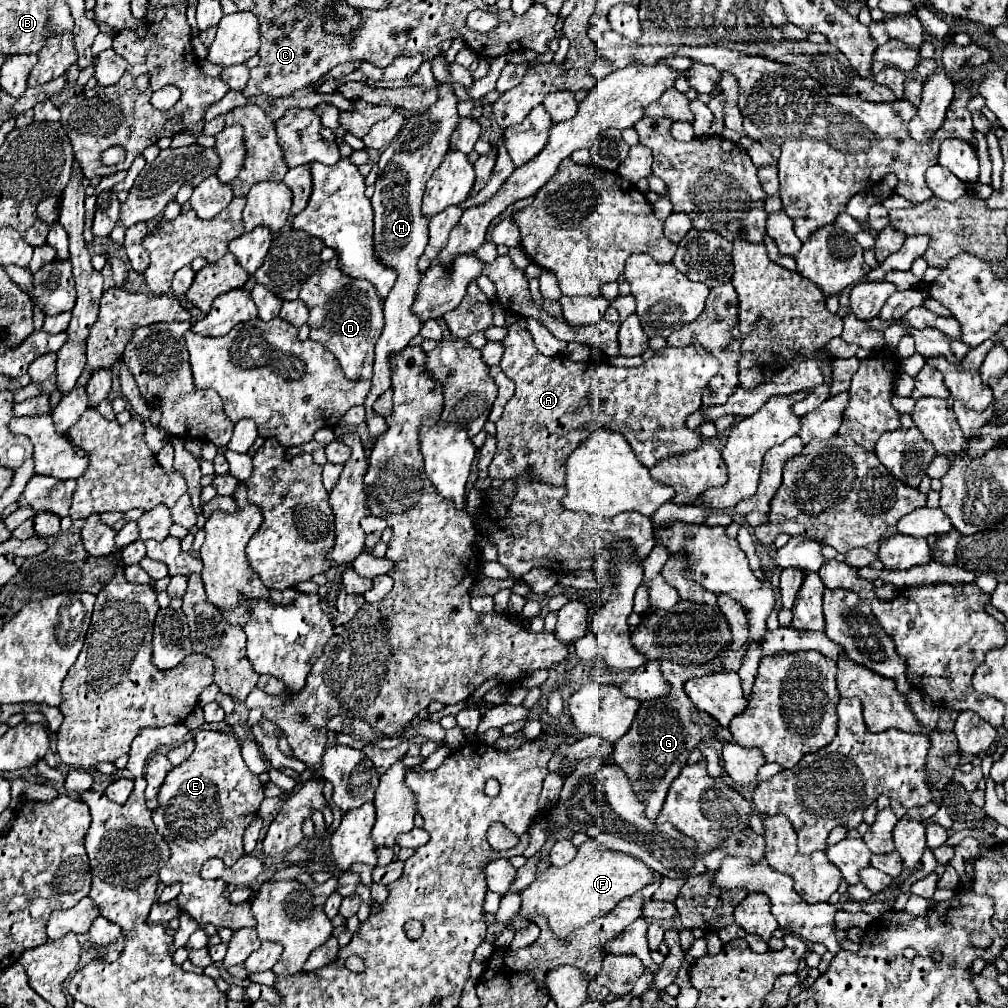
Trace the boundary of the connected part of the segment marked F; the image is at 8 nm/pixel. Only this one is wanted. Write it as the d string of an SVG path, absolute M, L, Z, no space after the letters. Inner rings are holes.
M587 839L569 865L547 867L531 885L527 885L527 889L519 891L519 919L531 923L533 917L543 915L555 937L565 939L577 927L583 927L591 919L609 913L621 899L633 895L643 885L651 883L651 879L651 869L645 863L633 859L631 855L609 851L595 839Z

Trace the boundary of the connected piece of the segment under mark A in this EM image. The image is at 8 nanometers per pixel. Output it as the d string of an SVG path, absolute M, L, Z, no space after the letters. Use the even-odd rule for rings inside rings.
M517 323L508 328L508 334L501 341L503 345L503 357L499 367L503 373L517 385L515 395L505 405L505 411L501 419L497 421L497 453L489 465L489 477L491 479L515 479L525 473L525 469L531 467L531 479L551 483L551 485L563 485L563 467L567 461L567 453L575 449L589 433L597 429L609 429L615 433L621 433L629 445L635 451L635 457L645 467L655 467L657 461L675 455L685 453L701 445L701 435L685 427L685 417L695 413L701 407L701 395L703 389L709 385L711 377L719 371L719 361L703 349L703 345L687 345L687 347L663 347L661 351L655 351L651 359L647 359L643 365L633 369L613 367L609 363L595 363L595 361L581 361L575 363L567 359L565 355L547 357L539 353L533 345L533 339L527 337L527 329L523 329Z

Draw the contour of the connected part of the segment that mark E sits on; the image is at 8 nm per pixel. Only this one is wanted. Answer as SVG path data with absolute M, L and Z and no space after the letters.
M197 731L191 757L179 767L173 767L157 795L159 805L153 811L153 821L171 849L169 861L159 871L159 879L165 885L175 881L183 883L177 897L179 909L189 913L199 925L213 923L215 927L229 927L233 931L255 925L249 903L231 905L225 897L225 881L203 879L199 871L211 857L219 857L227 867L231 867L245 855L241 841L243 831L257 817L259 805L265 797L259 793L259 785L259 777L245 765L241 747L231 733Z

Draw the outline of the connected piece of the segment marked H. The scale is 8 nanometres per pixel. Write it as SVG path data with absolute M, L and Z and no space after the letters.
M437 83L437 101L431 109L415 113L407 117L405 125L391 141L391 145L379 157L379 173L375 181L375 195L371 197L373 211L375 211L375 231L373 231L373 247L375 259L383 261L383 265L395 269L397 281L391 293L385 299L385 329L375 343L375 369L371 379L371 391L363 403L365 407L365 425L371 433L371 443L387 431L385 417L373 411L375 401L381 397L383 391L391 387L391 357L401 353L407 343L419 333L421 323L419 317L411 313L411 305L415 301L415 291L421 281L421 273L417 271L417 261L427 247L429 231L427 231L427 217L421 211L421 199L425 193L425 183L429 181L431 173L441 165L445 151L449 149L449 137L457 125L457 97L453 93L451 83Z

